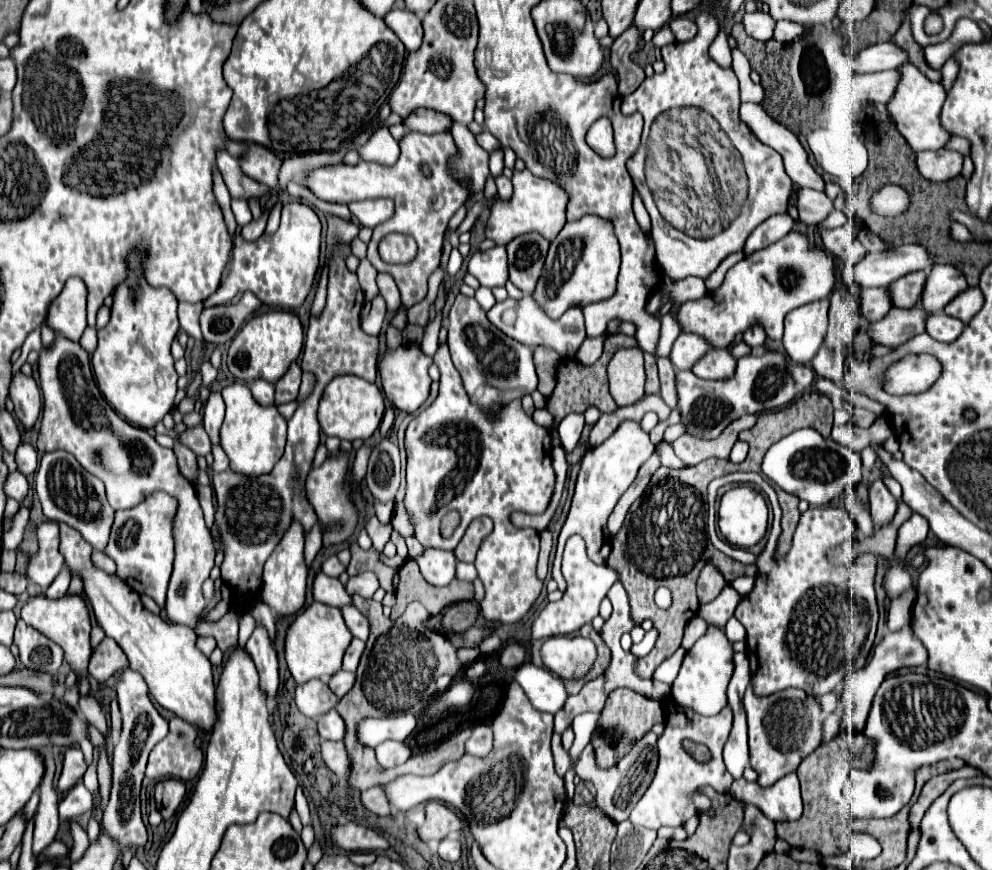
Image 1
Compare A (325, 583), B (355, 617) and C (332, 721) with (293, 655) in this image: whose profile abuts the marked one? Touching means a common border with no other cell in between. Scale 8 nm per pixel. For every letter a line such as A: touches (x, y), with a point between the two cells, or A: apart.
A: touches (327, 603)
B: touches (345, 623)
C: apart

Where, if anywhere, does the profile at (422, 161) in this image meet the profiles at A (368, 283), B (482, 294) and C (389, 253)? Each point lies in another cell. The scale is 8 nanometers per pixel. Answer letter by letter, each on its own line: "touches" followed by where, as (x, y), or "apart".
A: touches (373, 266)
B: apart
C: touches (408, 261)

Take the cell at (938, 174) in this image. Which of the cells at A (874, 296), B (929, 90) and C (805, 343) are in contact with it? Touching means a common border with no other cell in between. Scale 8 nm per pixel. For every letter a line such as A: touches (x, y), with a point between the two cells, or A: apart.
A: apart
B: touches (929, 150)
C: apart

